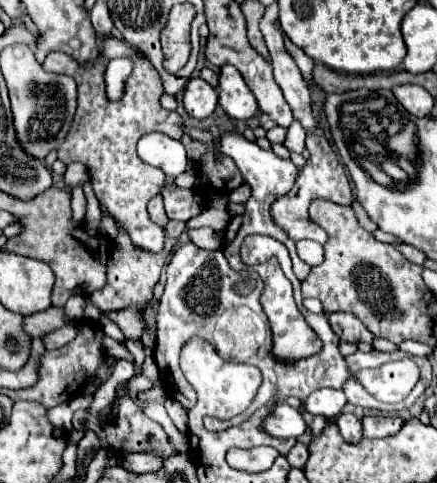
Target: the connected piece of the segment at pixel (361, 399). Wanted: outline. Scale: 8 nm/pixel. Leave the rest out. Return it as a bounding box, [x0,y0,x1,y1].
[344,381,410,412]

